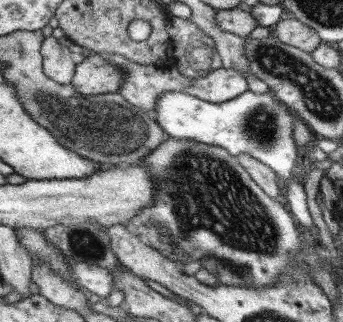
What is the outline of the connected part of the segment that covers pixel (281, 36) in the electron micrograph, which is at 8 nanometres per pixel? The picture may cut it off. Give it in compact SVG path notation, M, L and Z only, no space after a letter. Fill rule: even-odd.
M292 17L278 21L270 31L278 42L309 54L321 43L315 30Z

